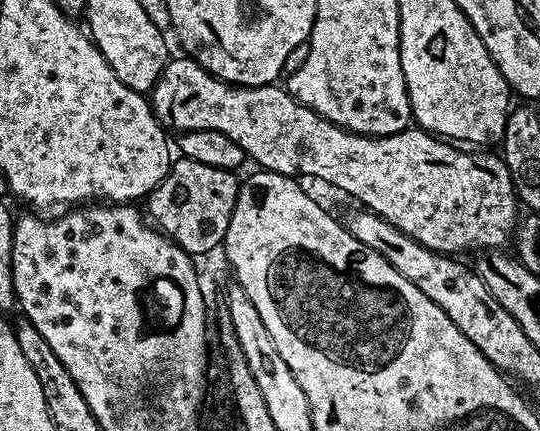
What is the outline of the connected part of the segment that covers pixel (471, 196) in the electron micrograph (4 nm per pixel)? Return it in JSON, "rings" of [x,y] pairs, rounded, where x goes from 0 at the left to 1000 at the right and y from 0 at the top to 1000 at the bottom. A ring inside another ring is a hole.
{"rings":[[[350,132],[335,135],[317,135],[309,144],[307,158],[300,162],[300,174],[293,181],[293,195],[285,200],[281,213],[285,265],[291,267],[294,285],[317,306],[335,309],[341,304],[361,304],[363,299],[400,299],[400,309],[415,309],[422,318],[430,318],[430,327],[437,327],[437,336],[444,336],[444,346],[454,350],[465,371],[472,369],[478,376],[476,385],[483,394],[509,397],[520,406],[539,411],[576,406],[578,413],[591,415],[593,422],[606,425],[607,432],[620,434],[622,441],[635,443],[637,450],[650,452],[656,462],[665,462],[670,469],[665,473],[676,487],[711,503],[711,513],[733,522],[733,531],[741,531],[756,550],[763,550],[778,568],[785,568],[793,578],[811,582],[817,592],[856,587],[848,582],[878,582],[876,587],[885,587],[894,578],[930,578],[939,571],[941,557],[946,552],[948,538],[963,506],[963,473],[959,455],[952,448],[952,422],[944,408],[944,394],[941,392],[941,383],[931,374],[928,357],[915,353],[913,360],[907,353],[913,348],[907,346],[865,346],[861,339],[843,336],[839,329],[796,311],[794,304],[783,304],[772,290],[761,290],[752,302],[731,313],[704,313],[698,318],[663,313],[657,304],[639,304],[639,299],[626,295],[615,281],[593,271],[578,253],[563,246],[561,239],[554,239],[530,209],[528,200],[435,202],[431,193],[417,193],[413,183],[402,183],[400,176],[383,169],[363,139]]]}

